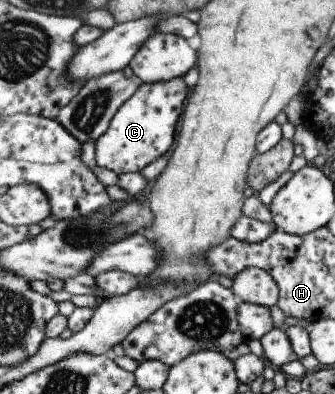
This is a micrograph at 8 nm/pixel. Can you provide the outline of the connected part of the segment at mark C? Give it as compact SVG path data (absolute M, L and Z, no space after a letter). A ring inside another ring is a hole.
M182 77L140 83L135 92L115 111L107 130L94 140L96 164L115 174L139 173L150 162L169 153L188 93L189 87L185 85Z

